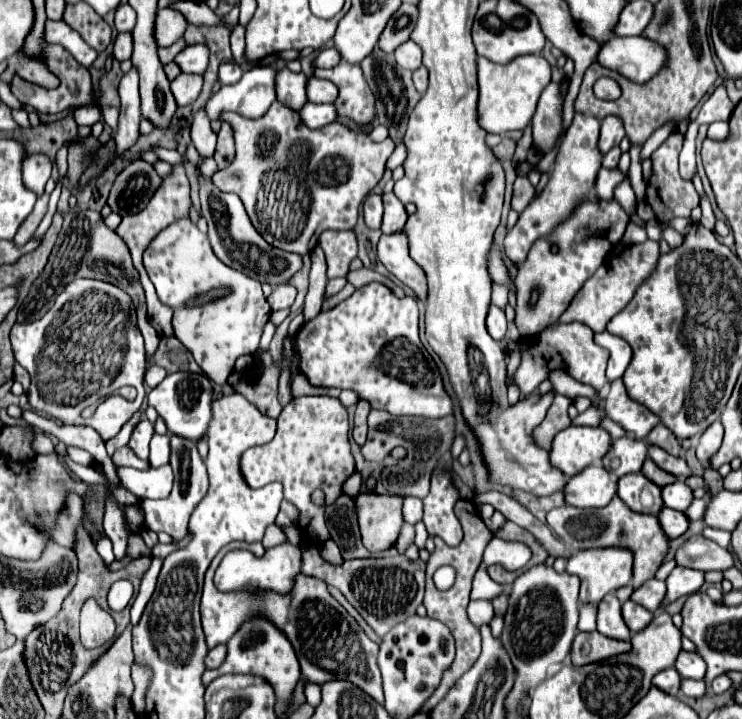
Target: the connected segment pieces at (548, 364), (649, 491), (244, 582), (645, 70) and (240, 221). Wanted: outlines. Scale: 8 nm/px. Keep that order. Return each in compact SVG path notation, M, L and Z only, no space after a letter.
M556 323L544 331L540 331L540 335L528 337L524 349L520 349L520 341L506 341L502 339L502 349L506 353L512 351L522 351L522 361L520 367L516 371L516 385L520 387L522 395L530 395L534 389L538 389L538 385L548 379L548 375L552 371L564 371L568 373L572 379L584 383L584 385L592 385L594 389L602 389L606 385L606 361L608 361L608 351L604 351L602 347L598 347L594 343L594 333L588 331L588 327L584 327L582 323Z
M632 473L632 475L620 477L616 495L636 513L656 515L664 505L660 487L650 483L650 479L646 479L642 473Z
M288 541L268 549L262 557L254 557L248 551L230 551L224 555L222 563L216 569L214 585L218 591L276 591L276 593L290 593L294 587L294 577L300 573L300 547L290 545Z
M612 37L596 59L602 67L618 71L630 81L644 83L666 63L666 49L658 43L638 37Z
M204 179L200 187L200 201L202 201L202 215L208 221L208 239L210 239L212 251L218 255L222 263L226 263L228 267L252 279L258 279L260 283L270 283L272 287L286 283L296 271L300 271L302 257L268 245L264 237L252 227L238 195L222 193L220 189L212 185L210 179Z

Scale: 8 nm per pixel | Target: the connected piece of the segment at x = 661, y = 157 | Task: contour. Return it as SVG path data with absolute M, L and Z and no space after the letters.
M674 131L650 157L652 159L652 177L646 187L646 203L652 207L652 211L660 223L670 223L676 217L690 217L690 209L698 207L698 193L686 190L687 187L694 186L692 181L682 179L680 171L678 171L678 155L682 149L682 141L684 141L684 135L680 131Z

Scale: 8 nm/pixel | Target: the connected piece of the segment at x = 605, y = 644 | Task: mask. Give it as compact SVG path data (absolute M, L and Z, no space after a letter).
M598 631L594 633L578 633L572 645L572 665L580 667L580 665L588 665L588 663L596 663L600 659L608 659L620 653L630 651L630 643L628 641L618 641L618 639L610 639L600 635Z

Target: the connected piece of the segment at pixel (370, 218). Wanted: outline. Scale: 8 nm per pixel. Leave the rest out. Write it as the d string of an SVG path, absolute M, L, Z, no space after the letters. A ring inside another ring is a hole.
M368 195L364 201L364 223L368 229L380 229L382 225L382 197L380 195Z

